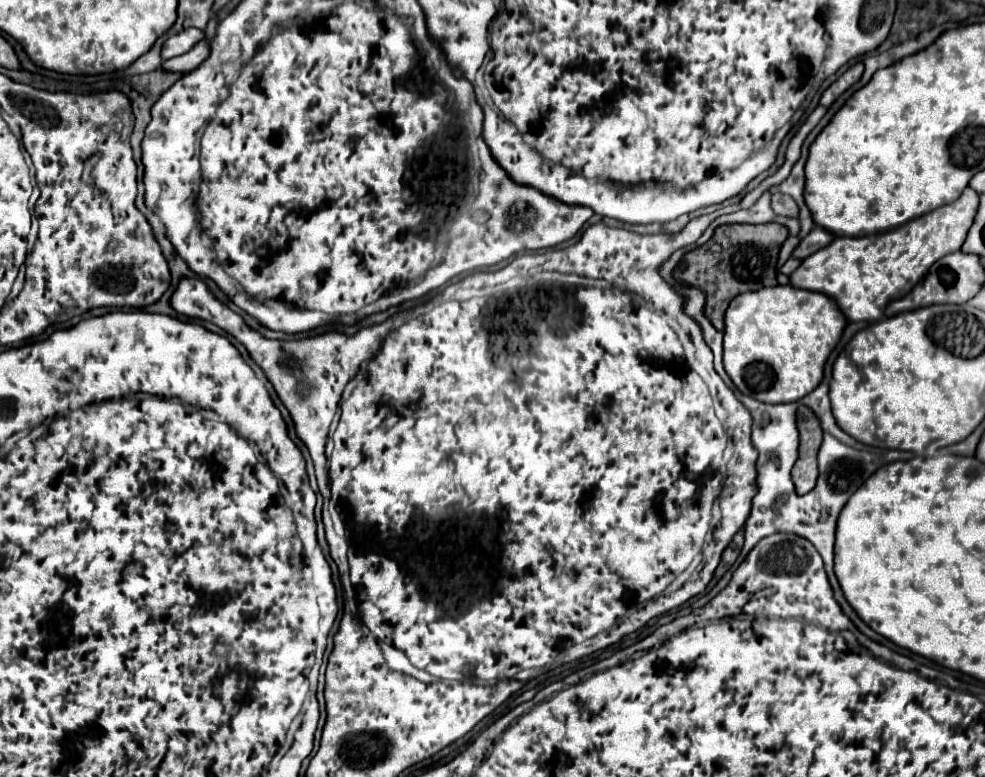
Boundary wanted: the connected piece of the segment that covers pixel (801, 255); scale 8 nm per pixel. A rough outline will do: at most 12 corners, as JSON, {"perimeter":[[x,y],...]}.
{"perimeter":[[815,229],[793,251],[795,259],[807,259],[827,247],[833,233]]}

